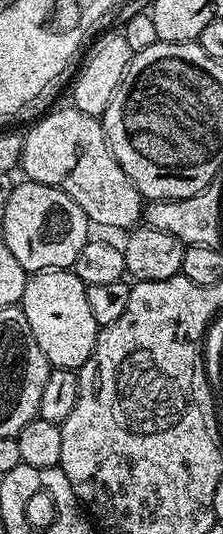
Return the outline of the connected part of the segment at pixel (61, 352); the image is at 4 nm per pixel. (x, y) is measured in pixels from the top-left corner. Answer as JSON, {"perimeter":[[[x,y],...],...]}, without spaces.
{"perimeter":[[[72,269],[41,270],[33,273],[24,283],[24,294],[19,300],[19,306],[26,312],[26,321],[30,324],[30,332],[34,332],[34,340],[38,340],[38,348],[46,356],[49,367],[57,370],[79,371],[84,361],[92,355],[96,343],[98,327],[94,316],[90,313],[90,303],[86,300],[88,287]]]}

